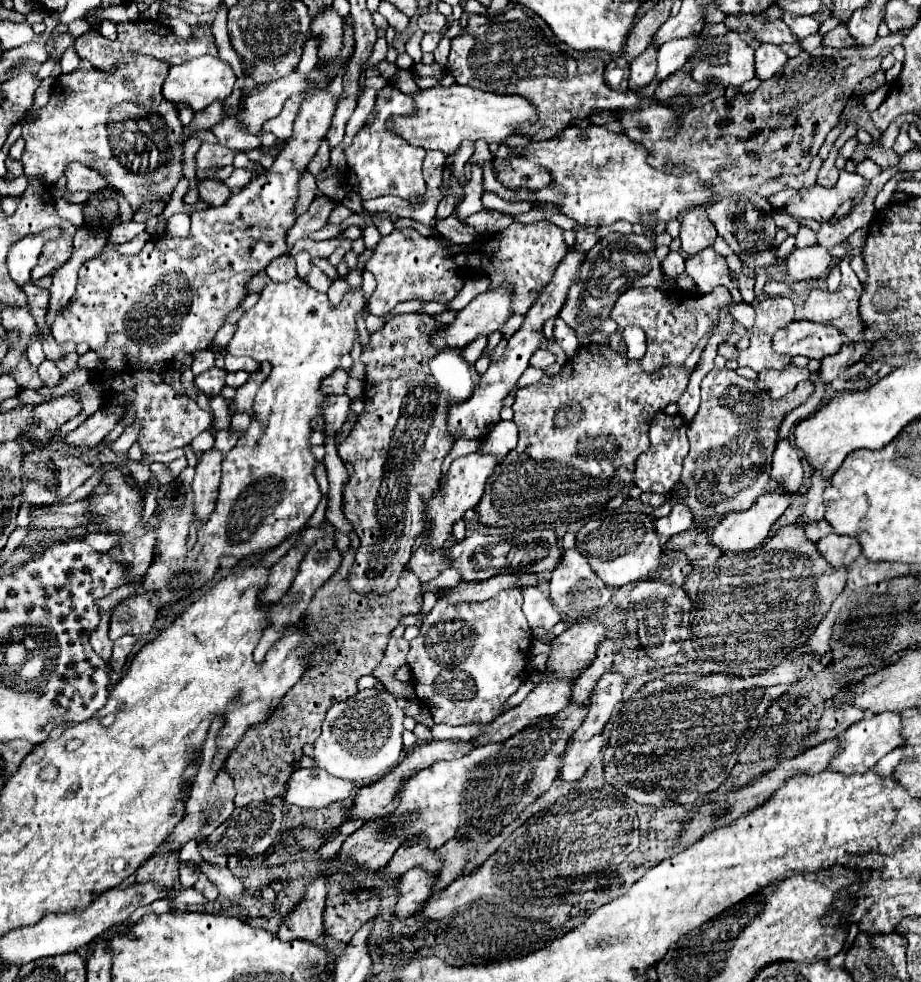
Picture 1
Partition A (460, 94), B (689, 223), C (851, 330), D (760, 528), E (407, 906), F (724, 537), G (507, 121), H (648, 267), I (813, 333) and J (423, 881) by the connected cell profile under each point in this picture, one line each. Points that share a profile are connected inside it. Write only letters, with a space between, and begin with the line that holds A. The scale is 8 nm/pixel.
A G
B
C
D F
E J
H
I

